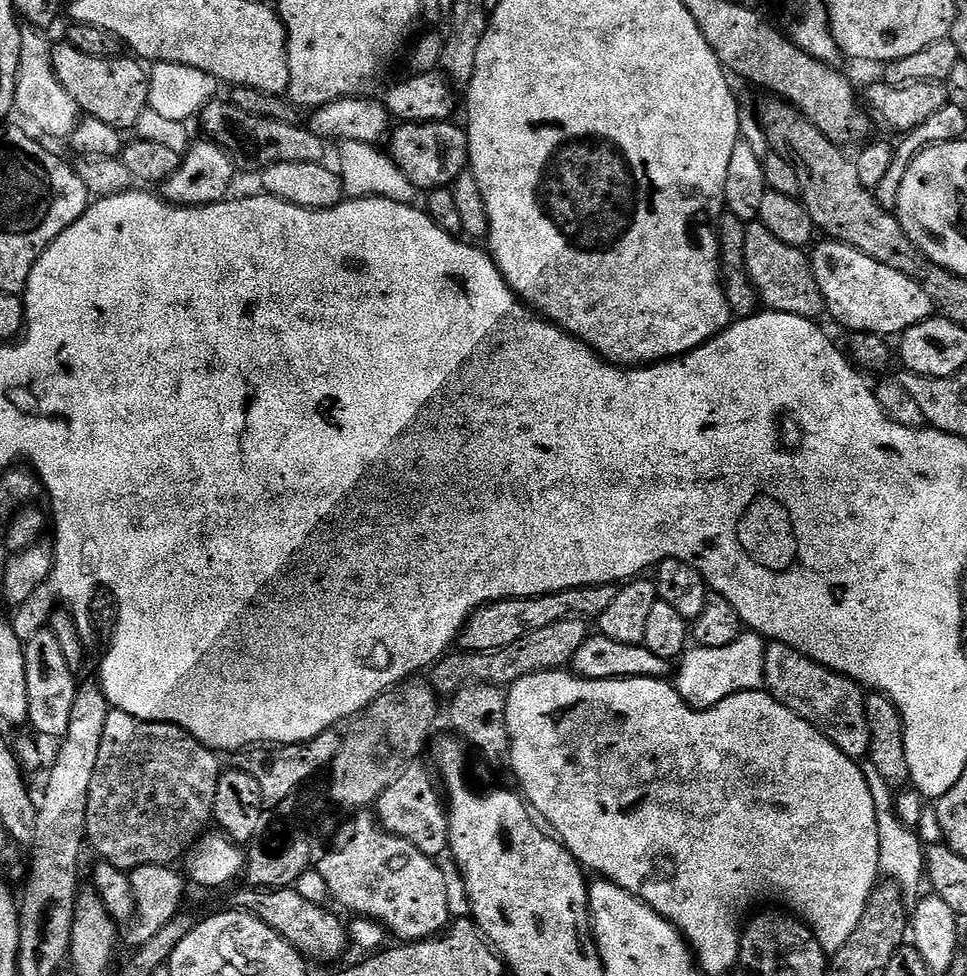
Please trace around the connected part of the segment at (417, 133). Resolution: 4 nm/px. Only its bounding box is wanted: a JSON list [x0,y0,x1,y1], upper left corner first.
[386,120,469,190]

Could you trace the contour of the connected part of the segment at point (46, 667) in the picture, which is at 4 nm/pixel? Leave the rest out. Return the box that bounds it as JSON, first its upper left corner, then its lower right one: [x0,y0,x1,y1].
[23,626,78,738]

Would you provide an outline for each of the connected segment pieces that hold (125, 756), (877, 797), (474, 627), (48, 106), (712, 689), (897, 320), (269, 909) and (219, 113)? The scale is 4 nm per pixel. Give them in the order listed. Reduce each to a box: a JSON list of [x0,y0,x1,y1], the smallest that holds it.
[[86,711,222,870],[859,758,943,900],[458,584,616,652],[16,26,82,141],[674,631,768,710],[811,239,934,338],[231,886,350,960],[202,98,326,174]]

